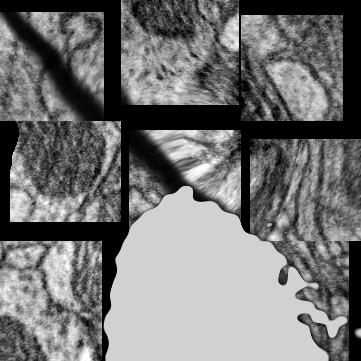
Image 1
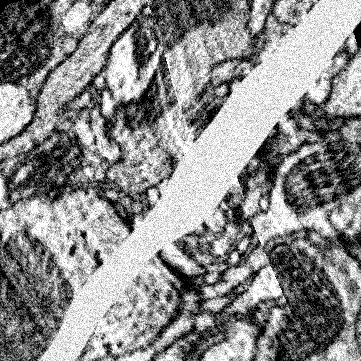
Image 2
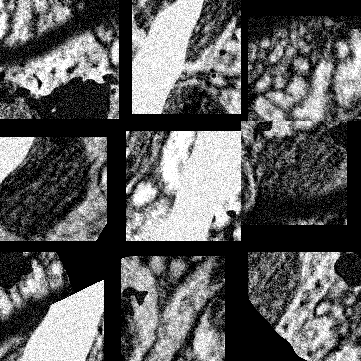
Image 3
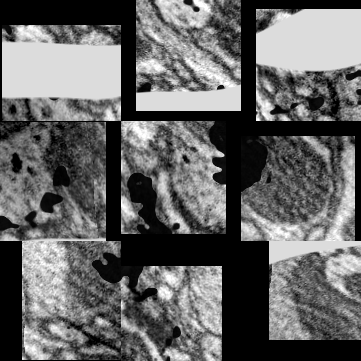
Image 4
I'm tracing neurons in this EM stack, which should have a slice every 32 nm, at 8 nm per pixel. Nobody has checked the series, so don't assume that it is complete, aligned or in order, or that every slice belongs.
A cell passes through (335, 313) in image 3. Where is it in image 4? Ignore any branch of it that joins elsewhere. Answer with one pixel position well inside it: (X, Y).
(147, 162)

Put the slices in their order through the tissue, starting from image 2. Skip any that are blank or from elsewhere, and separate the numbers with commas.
2, 4, 3, 1

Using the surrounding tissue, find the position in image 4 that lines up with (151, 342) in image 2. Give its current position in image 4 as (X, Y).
(175, 200)

